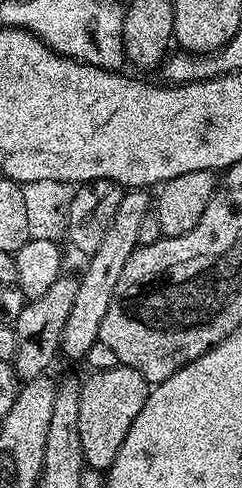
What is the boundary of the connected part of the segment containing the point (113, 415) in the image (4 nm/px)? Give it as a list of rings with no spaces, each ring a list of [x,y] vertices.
[[[118,364],[110,370],[98,370],[83,378],[78,399],[78,435],[82,439],[82,455],[89,470],[107,471],[118,459],[118,451],[130,431],[130,423],[138,419],[138,411],[146,403],[150,383],[139,371]]]

